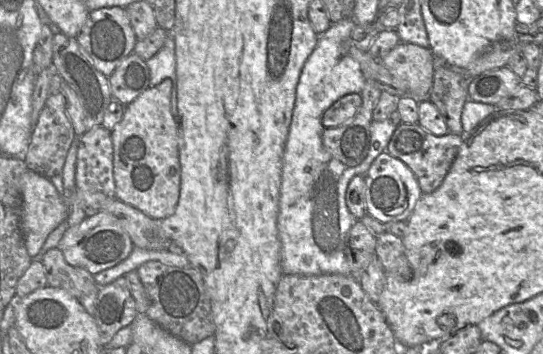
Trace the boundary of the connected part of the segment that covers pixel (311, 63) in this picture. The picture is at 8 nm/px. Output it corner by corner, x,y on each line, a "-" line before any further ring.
352,18
331,23
330,27
318,38
318,43
306,60
299,77
296,89
296,101
283,155
281,186
279,197
279,212
277,228
281,242
280,265
283,274
315,276
322,274
343,274
358,276
351,270
346,254
348,234
355,222
346,205
345,194
351,179
356,175
365,175
373,161
384,151
396,130
390,119
372,121
370,125
370,147
365,159
357,166
350,167
334,158
323,146
322,124
324,112
341,97
361,94
366,78
358,61
348,54
348,44
351,43
351,32
356,26

